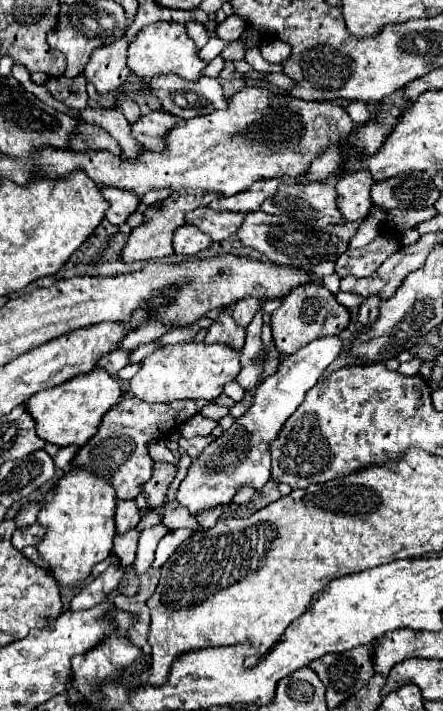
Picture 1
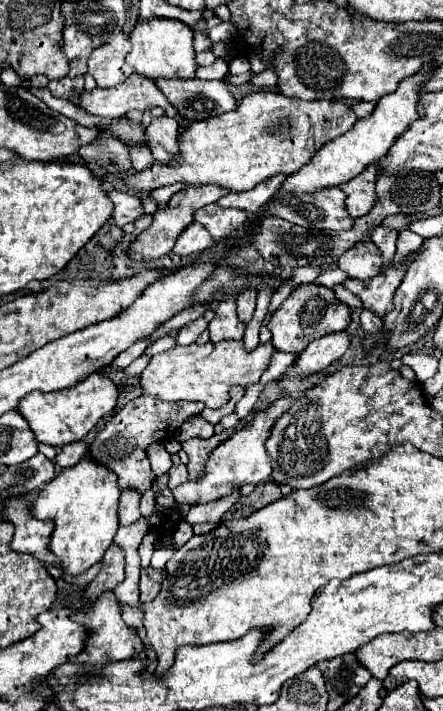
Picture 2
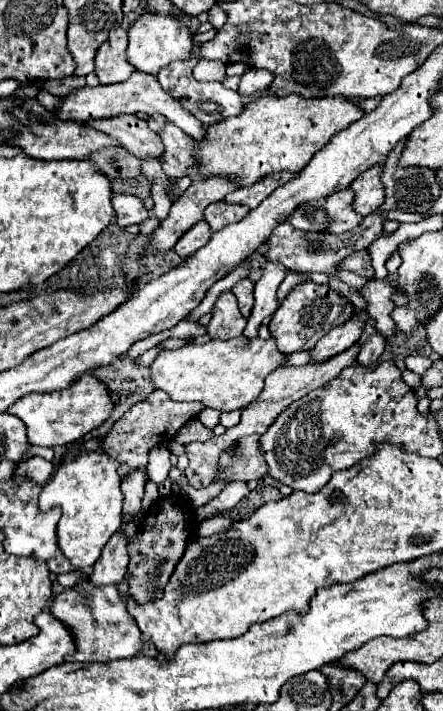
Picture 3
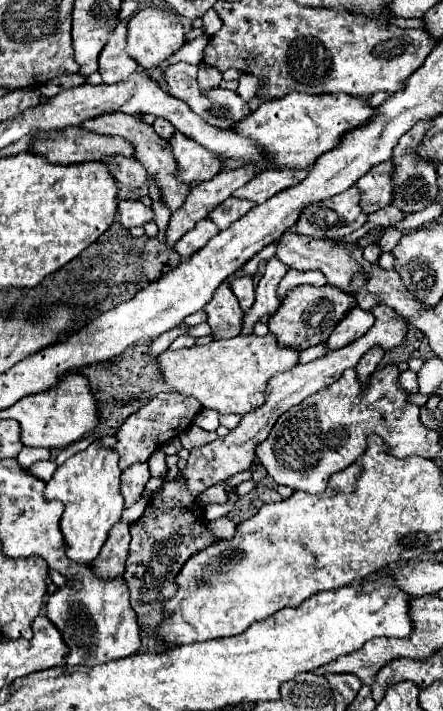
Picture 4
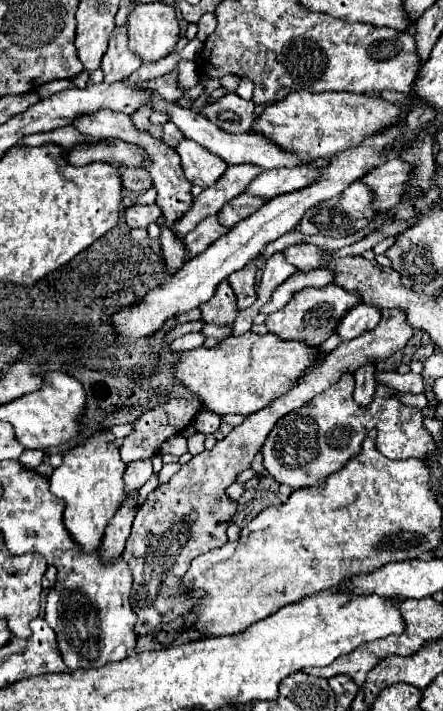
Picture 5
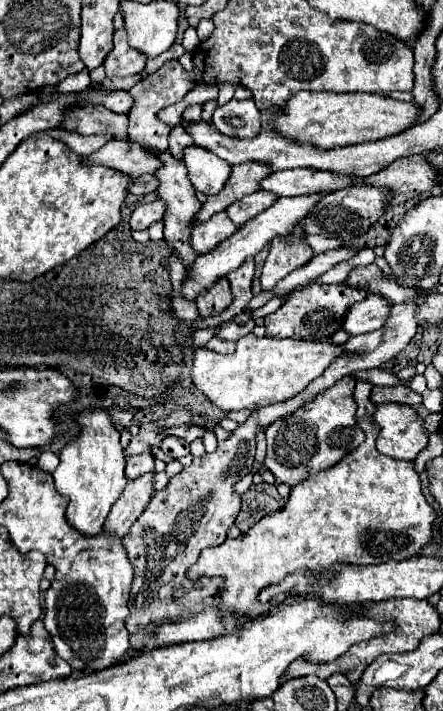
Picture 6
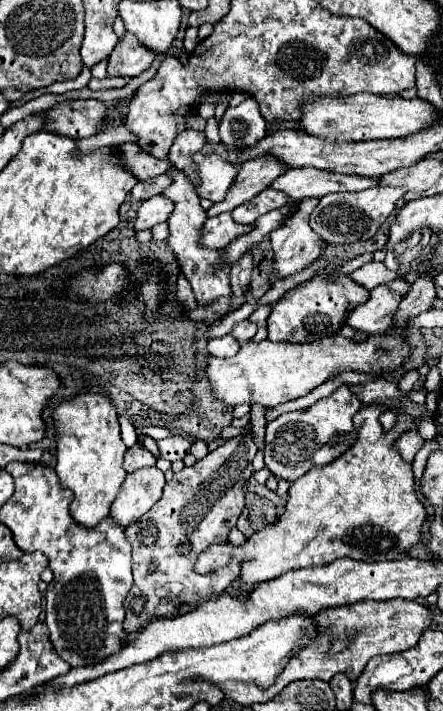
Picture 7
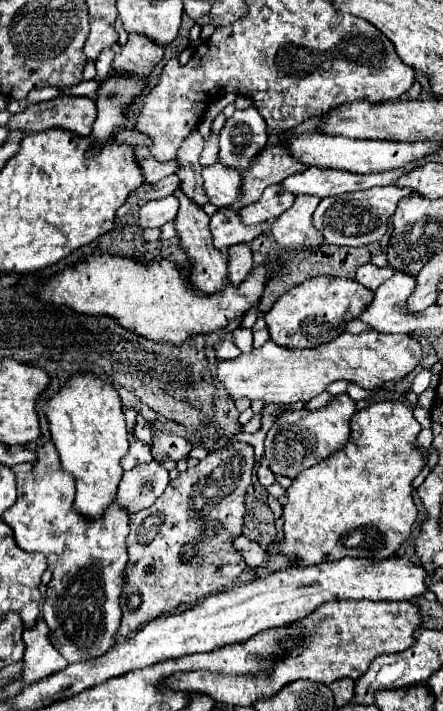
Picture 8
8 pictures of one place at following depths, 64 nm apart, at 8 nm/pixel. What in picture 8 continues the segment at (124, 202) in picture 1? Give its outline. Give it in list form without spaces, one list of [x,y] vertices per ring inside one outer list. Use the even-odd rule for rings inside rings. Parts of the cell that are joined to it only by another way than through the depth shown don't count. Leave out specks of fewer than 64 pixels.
[[[164,196],[160,200],[150,200],[140,208],[140,228],[160,228],[172,222],[178,212],[178,200],[174,196]]]

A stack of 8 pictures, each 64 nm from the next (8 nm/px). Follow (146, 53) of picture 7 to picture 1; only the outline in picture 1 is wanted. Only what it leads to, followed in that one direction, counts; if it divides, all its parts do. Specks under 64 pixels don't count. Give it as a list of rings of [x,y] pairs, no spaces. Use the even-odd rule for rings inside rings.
[[[122,38],[116,40],[112,46],[102,46],[92,52],[84,68],[84,76],[90,84],[96,86],[98,94],[114,92],[126,82],[130,74],[130,68],[126,64],[126,50],[128,42]]]

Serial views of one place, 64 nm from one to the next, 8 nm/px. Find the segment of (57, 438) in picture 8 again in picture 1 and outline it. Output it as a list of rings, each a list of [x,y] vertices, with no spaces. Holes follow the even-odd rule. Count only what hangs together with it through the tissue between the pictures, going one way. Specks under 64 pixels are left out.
[[[72,468],[58,480],[56,490],[48,492],[46,498],[44,508],[38,512],[38,522],[46,528],[46,534],[34,548],[48,564],[48,574],[58,586],[74,588],[86,584],[94,566],[112,552],[116,510],[114,488],[108,480],[96,478],[88,468]]]

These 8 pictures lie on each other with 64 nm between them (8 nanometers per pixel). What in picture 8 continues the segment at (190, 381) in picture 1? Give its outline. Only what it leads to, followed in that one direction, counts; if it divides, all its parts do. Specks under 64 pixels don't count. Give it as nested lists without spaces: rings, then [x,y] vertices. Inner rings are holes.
[[[366,330],[362,334],[340,334],[320,348],[284,348],[268,340],[260,348],[252,348],[248,354],[240,354],[234,360],[220,360],[216,376],[226,388],[232,400],[248,398],[262,400],[264,404],[290,404],[290,402],[308,402],[324,388],[340,378],[352,380],[362,388],[380,388],[390,380],[400,380],[420,362],[422,348],[408,334],[392,336]]]

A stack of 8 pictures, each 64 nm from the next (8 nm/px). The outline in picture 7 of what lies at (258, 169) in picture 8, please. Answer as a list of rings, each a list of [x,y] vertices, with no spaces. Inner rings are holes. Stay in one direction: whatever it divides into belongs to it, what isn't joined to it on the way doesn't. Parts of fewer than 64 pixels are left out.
[[[258,156],[254,160],[244,162],[236,174],[236,184],[232,184],[228,196],[220,204],[212,204],[212,208],[208,210],[208,218],[222,212],[230,212],[238,204],[250,200],[252,196],[268,188],[268,184],[272,184],[272,180],[284,170],[286,168],[282,168],[282,164],[272,156]]]

